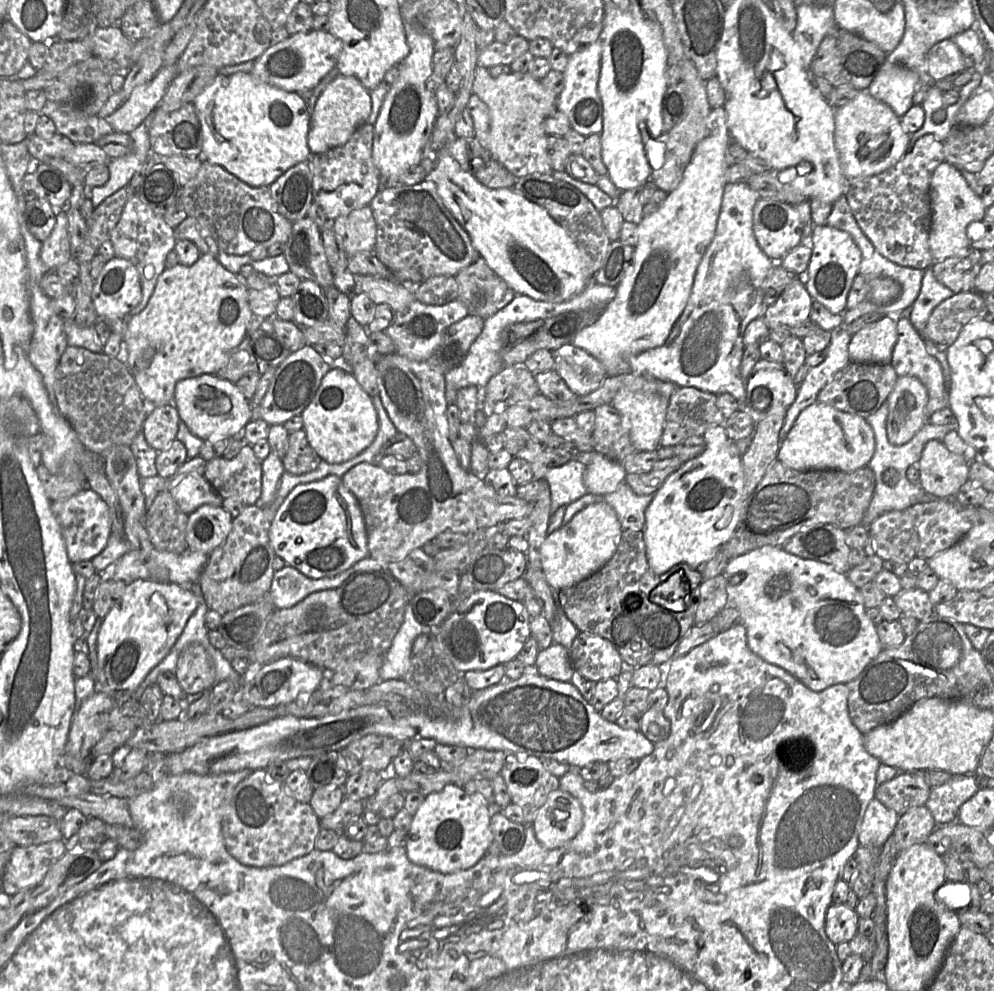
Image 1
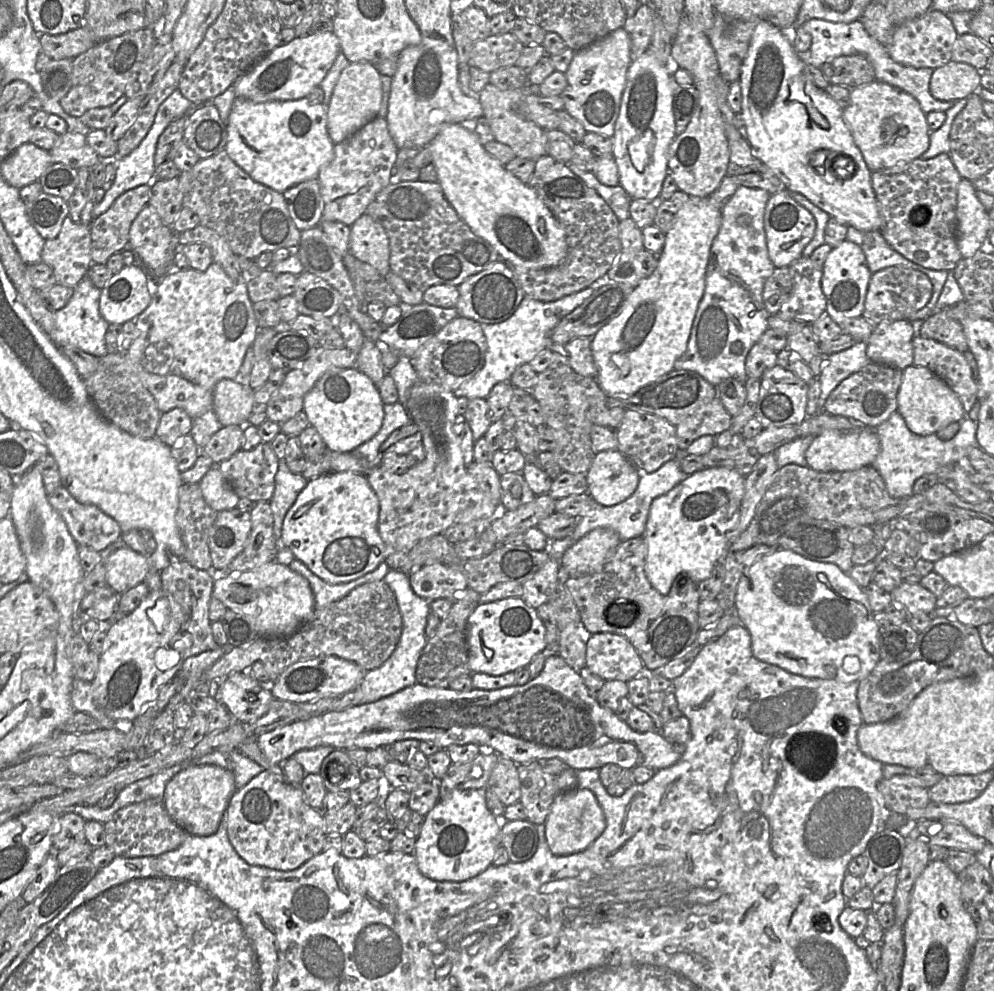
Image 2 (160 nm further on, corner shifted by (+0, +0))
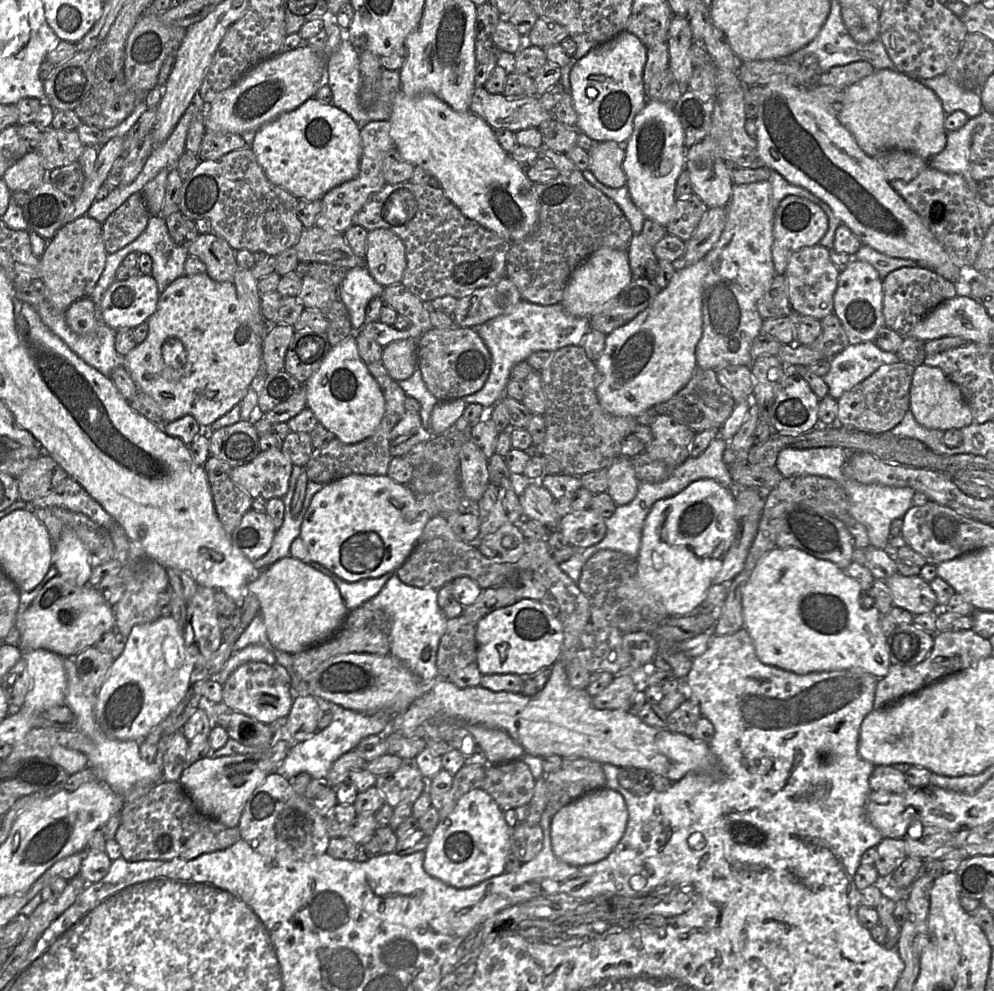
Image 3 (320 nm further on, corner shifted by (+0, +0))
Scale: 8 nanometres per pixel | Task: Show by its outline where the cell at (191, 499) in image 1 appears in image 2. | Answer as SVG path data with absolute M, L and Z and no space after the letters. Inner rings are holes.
M217 465L199 482L206 503L217 512L237 507L240 497L232 490Z

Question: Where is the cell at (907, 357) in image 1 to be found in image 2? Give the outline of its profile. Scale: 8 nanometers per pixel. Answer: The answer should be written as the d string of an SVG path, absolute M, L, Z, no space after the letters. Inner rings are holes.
M920 334L913 337L913 365L924 367L933 372L938 378L958 396L967 418L968 413L978 400L978 387L972 369L964 354L941 342L931 338L924 338Z

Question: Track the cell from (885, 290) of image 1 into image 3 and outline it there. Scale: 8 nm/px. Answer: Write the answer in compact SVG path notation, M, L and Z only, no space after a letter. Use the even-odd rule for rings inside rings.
M901 267L882 279L885 326L902 336L911 336L913 327L932 309L957 296L955 284L929 267Z

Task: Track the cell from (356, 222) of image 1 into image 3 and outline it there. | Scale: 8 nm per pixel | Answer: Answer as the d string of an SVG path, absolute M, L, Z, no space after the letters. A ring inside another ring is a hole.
M388 229L368 231L364 263L383 287L401 283L407 266L405 245Z

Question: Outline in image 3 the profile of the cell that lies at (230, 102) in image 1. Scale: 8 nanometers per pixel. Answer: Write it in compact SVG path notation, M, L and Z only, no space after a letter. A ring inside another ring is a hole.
M314 97L295 110L282 114L255 132L251 150L268 180L298 200L321 200L332 188L354 179L359 172L362 155L360 127L354 119L333 104L324 104Z

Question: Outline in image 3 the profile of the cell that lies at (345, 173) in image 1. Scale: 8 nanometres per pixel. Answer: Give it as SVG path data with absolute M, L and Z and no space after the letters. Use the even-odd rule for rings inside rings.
M388 120L371 121L360 128L362 155L358 175L329 190L321 199L321 212L315 221L315 226L330 233L343 234L353 225L354 215L365 204L370 195L379 192L386 184L382 163L386 153L395 148L390 136Z

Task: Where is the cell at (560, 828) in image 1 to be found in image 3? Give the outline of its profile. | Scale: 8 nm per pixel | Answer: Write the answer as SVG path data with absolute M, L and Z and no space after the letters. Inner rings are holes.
M608 787L587 793L561 808L552 819L551 843L554 855L563 863L580 867L605 859L622 839L628 808L623 796Z

